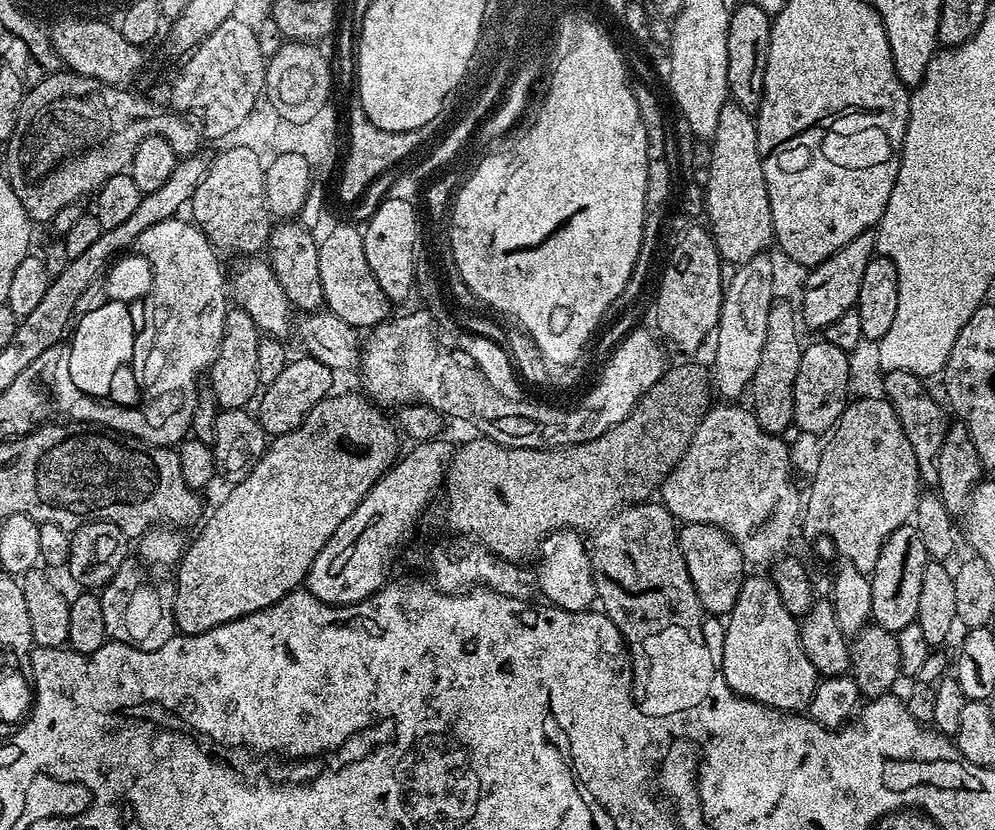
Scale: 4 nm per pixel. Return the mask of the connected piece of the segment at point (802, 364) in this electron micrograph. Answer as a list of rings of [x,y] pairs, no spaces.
[[[818,340],[803,347],[804,352],[799,360],[798,375],[795,379],[794,405],[804,434],[825,435],[835,427],[841,414],[850,400],[849,386],[849,353],[825,340]]]

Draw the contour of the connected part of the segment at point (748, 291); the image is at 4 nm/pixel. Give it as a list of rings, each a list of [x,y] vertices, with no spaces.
[[[761,254],[750,262],[739,265],[727,281],[724,301],[720,311],[720,323],[716,326],[716,361],[710,364],[714,388],[724,398],[740,398],[745,395],[747,383],[758,370],[758,358],[762,358],[762,345],[766,342],[766,321],[776,292],[776,268],[771,255]]]

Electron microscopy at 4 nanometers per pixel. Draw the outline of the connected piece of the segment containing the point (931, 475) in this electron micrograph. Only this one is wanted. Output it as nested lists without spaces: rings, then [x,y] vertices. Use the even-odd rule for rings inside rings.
[[[889,372],[883,379],[883,395],[892,403],[894,414],[898,414],[898,422],[902,422],[902,430],[906,430],[906,438],[910,438],[910,446],[914,446],[914,454],[920,463],[920,479],[925,485],[935,486],[938,482],[938,457],[942,454],[942,442],[946,442],[950,423],[949,413],[943,403],[940,405],[924,389],[925,381],[912,372]]]

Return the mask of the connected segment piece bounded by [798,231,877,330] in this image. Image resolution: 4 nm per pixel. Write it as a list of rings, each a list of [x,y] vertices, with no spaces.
[[[875,231],[858,234],[842,250],[830,254],[821,264],[815,265],[812,272],[804,280],[804,301],[799,301],[798,308],[802,320],[817,330],[826,329],[838,322],[847,311],[855,309],[858,290],[862,290],[862,274],[866,274],[866,266],[870,266],[873,256],[877,255]]]

